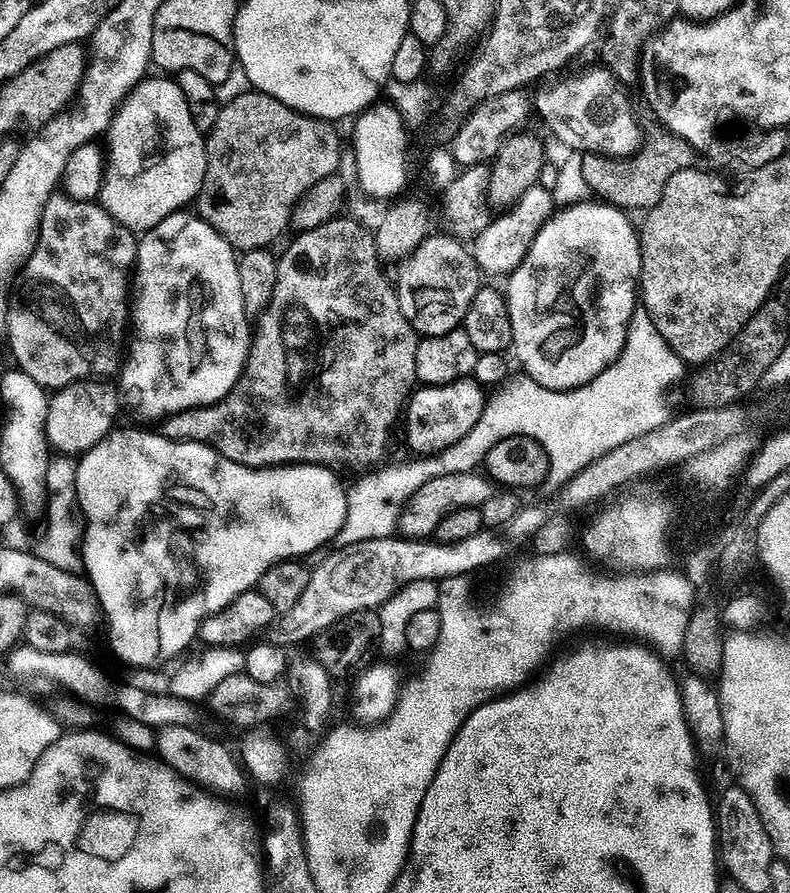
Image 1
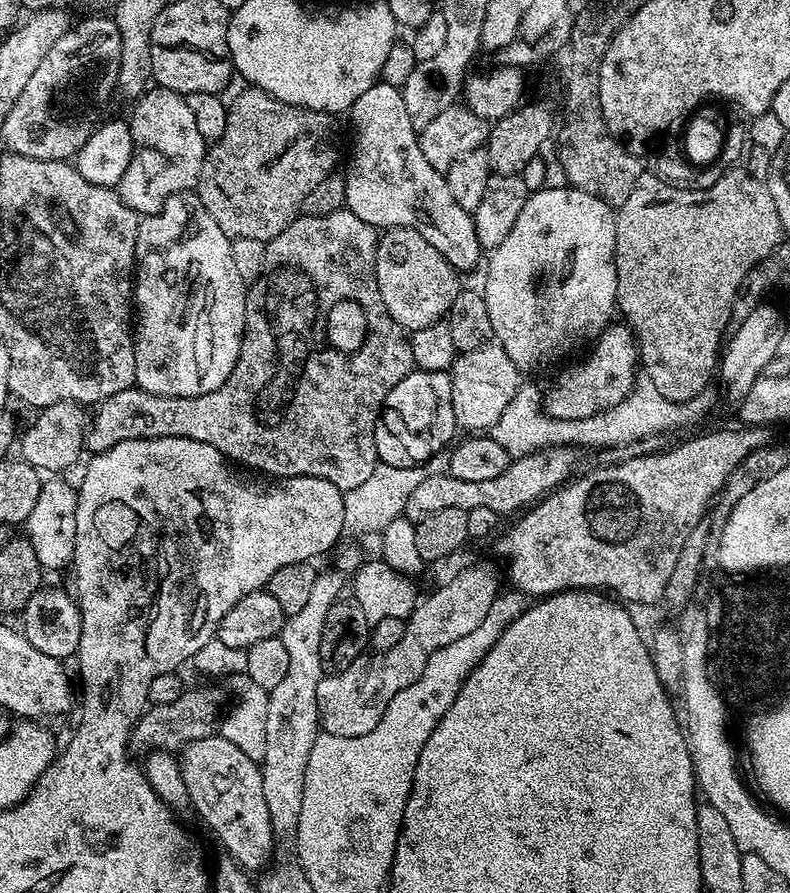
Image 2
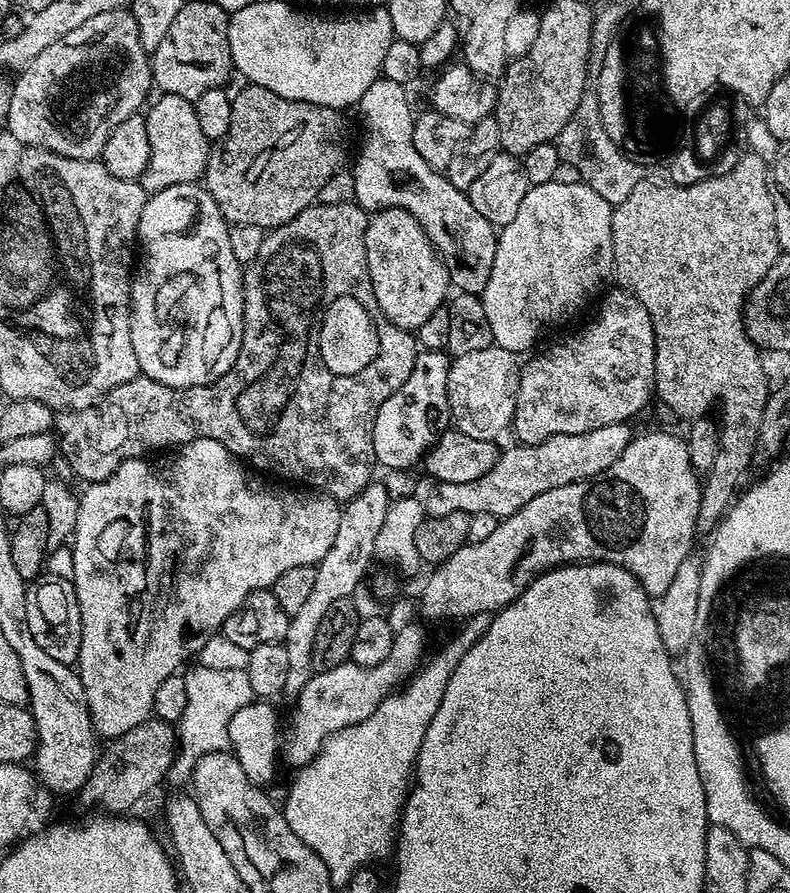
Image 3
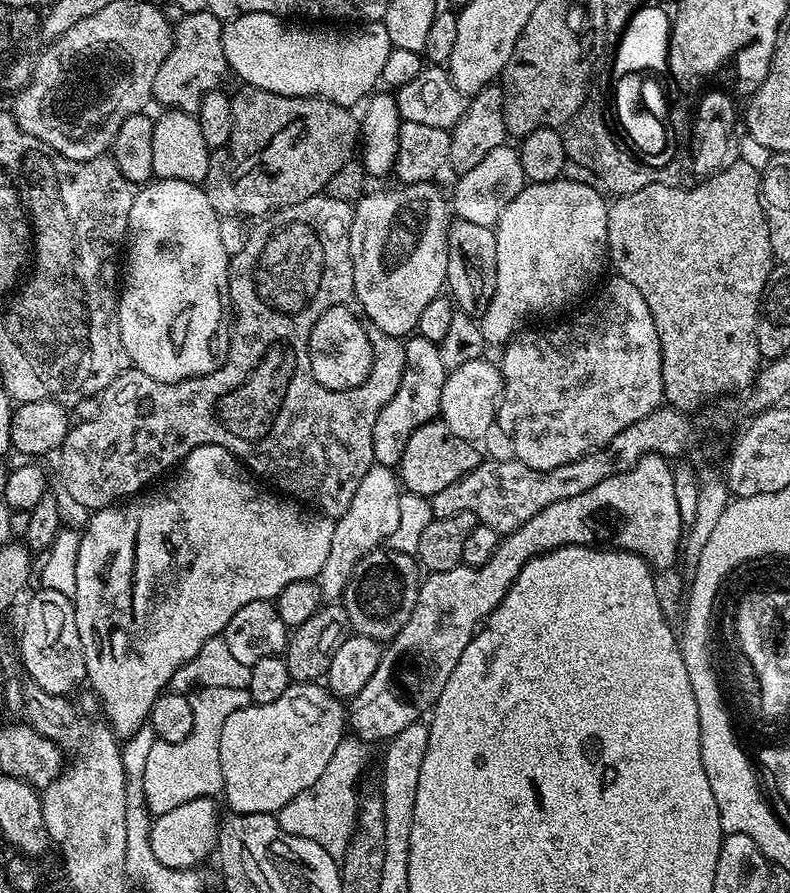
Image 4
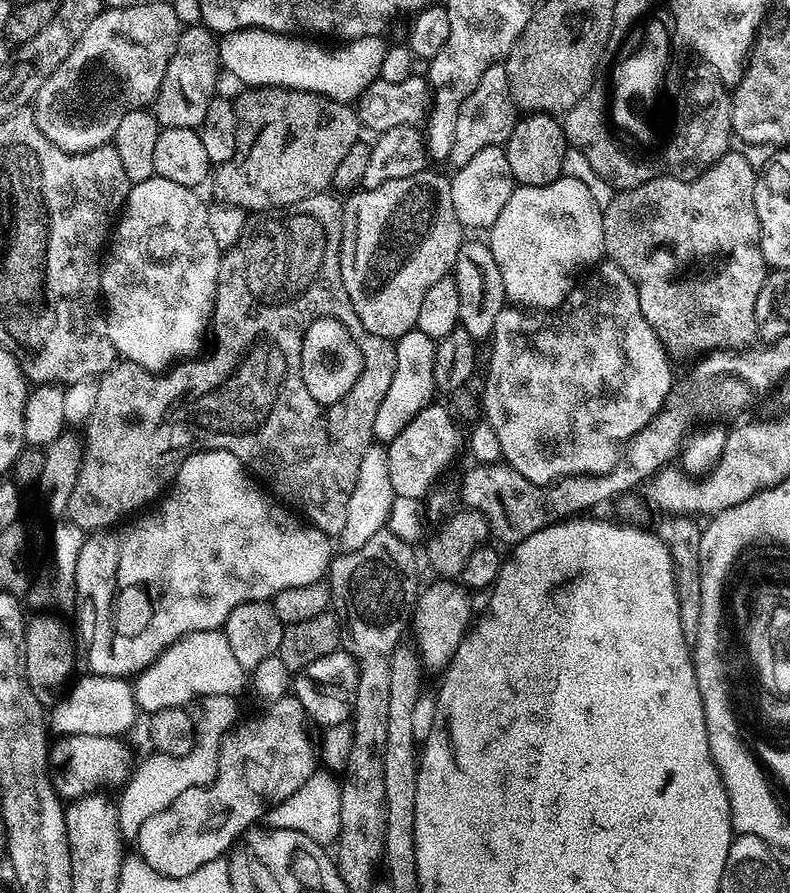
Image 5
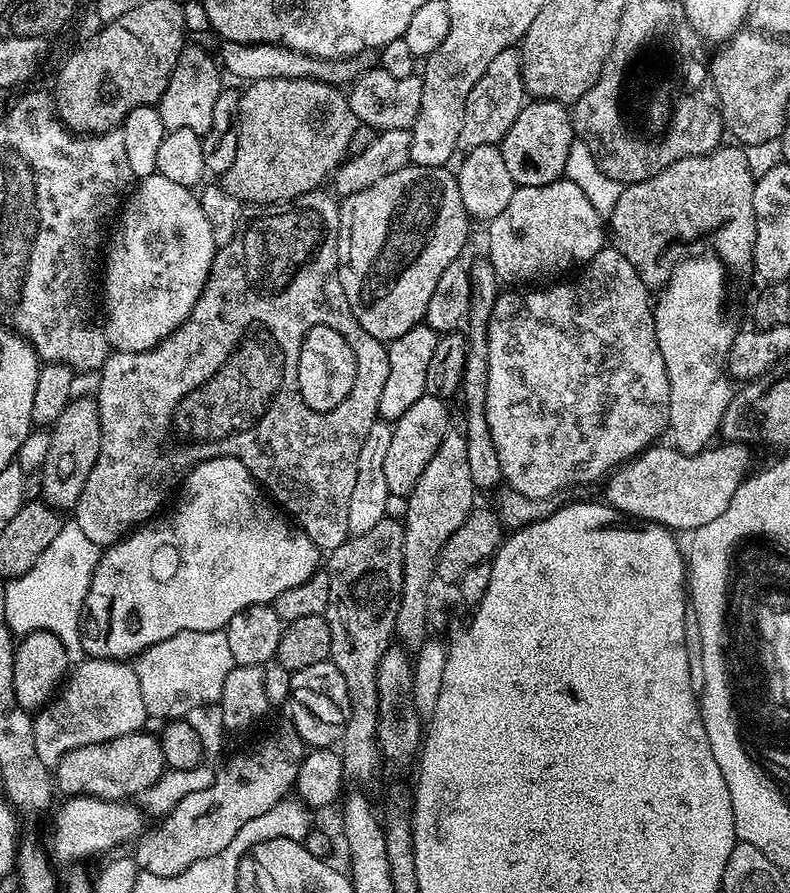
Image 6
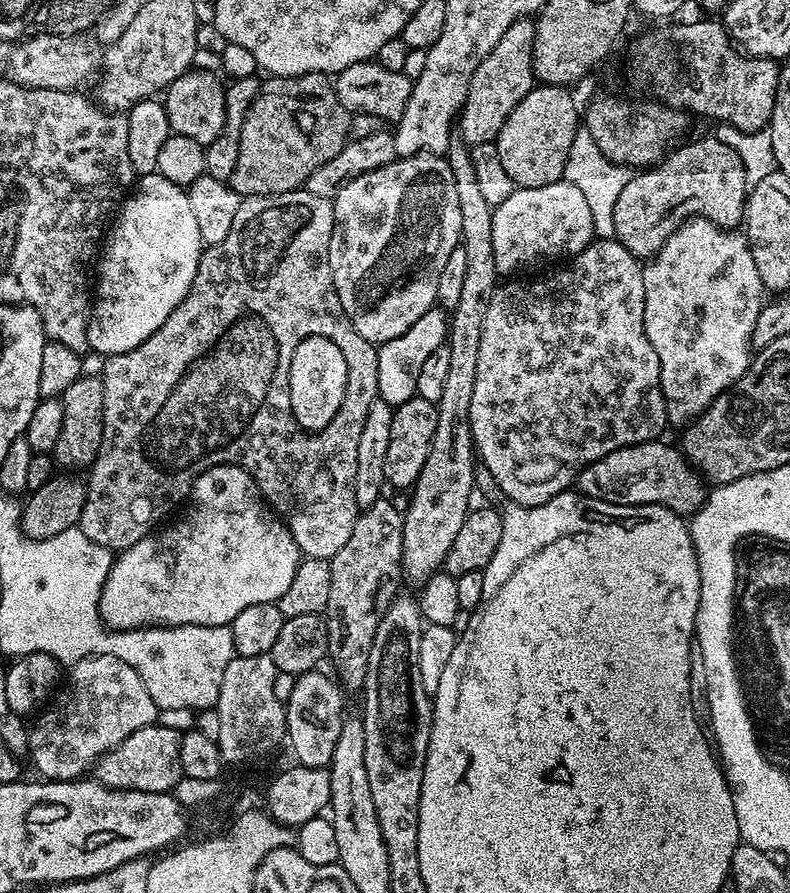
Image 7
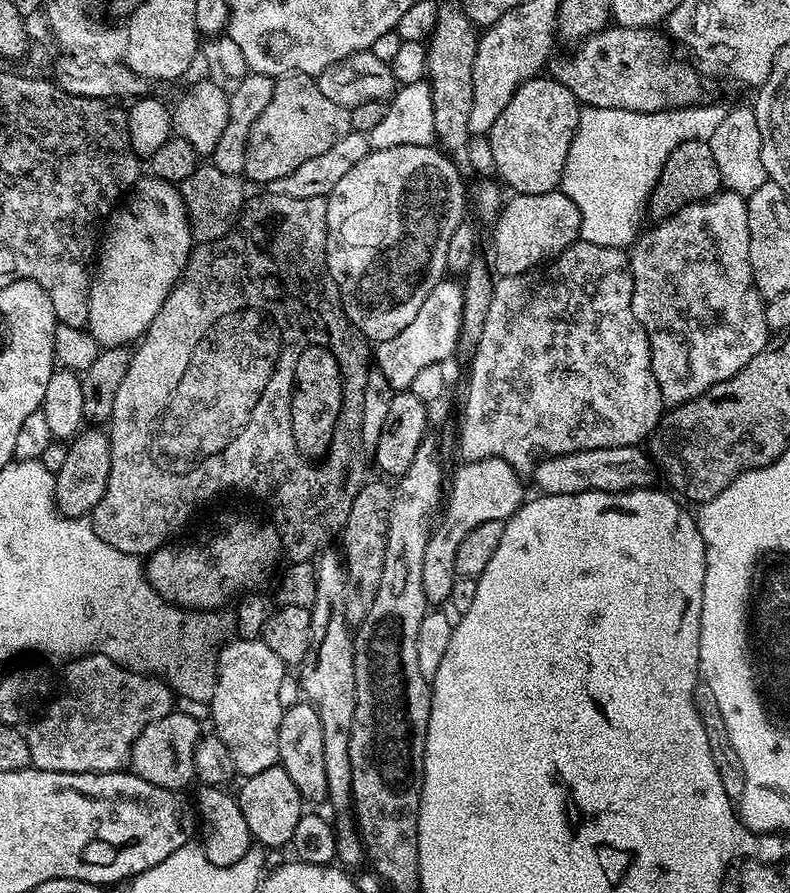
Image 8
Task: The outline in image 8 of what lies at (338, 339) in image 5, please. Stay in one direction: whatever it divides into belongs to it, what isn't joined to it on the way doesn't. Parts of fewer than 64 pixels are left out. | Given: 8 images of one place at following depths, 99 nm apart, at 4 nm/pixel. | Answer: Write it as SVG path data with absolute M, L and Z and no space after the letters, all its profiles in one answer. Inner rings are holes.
M309 346L298 358L294 387L290 397L290 423L296 451L308 458L320 458L332 446L336 419L342 403L340 363L324 346ZM317 456L317 457L312 457Z

